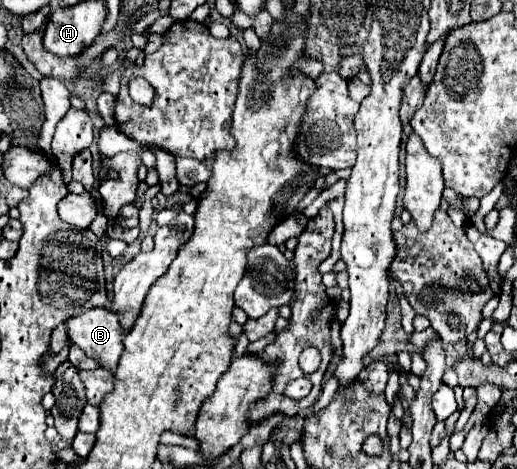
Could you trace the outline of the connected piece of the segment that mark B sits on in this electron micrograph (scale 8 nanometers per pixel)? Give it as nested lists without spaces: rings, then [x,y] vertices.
[[[98,307],[94,311],[86,311],[82,315],[76,315],[68,321],[68,331],[70,331],[70,341],[76,343],[78,347],[84,349],[84,353],[92,359],[96,359],[100,363],[100,367],[104,369],[110,369],[114,371],[118,367],[118,361],[120,361],[120,355],[124,351],[124,337],[126,337],[126,329],[122,329],[120,325],[120,319],[114,311],[110,309],[104,309],[104,307]]]

